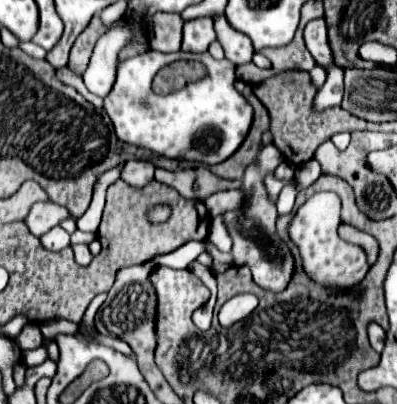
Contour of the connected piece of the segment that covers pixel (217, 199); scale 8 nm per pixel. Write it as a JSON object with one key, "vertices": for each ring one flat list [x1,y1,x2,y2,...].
{"vertices":[[232,190,232,192,216,192,212,196,208,196,208,200,204,200,210,216,218,216,222,212,228,210,236,210,240,208,242,202,242,190]]}

